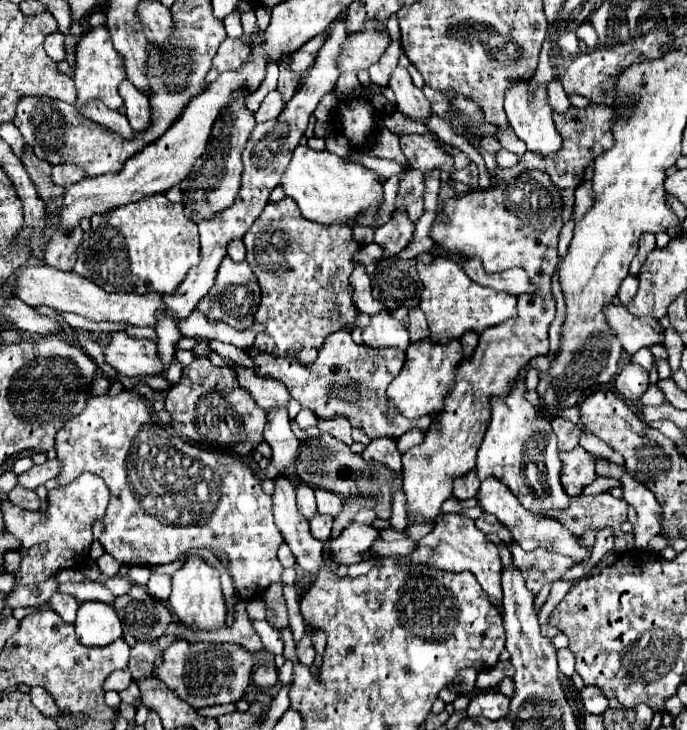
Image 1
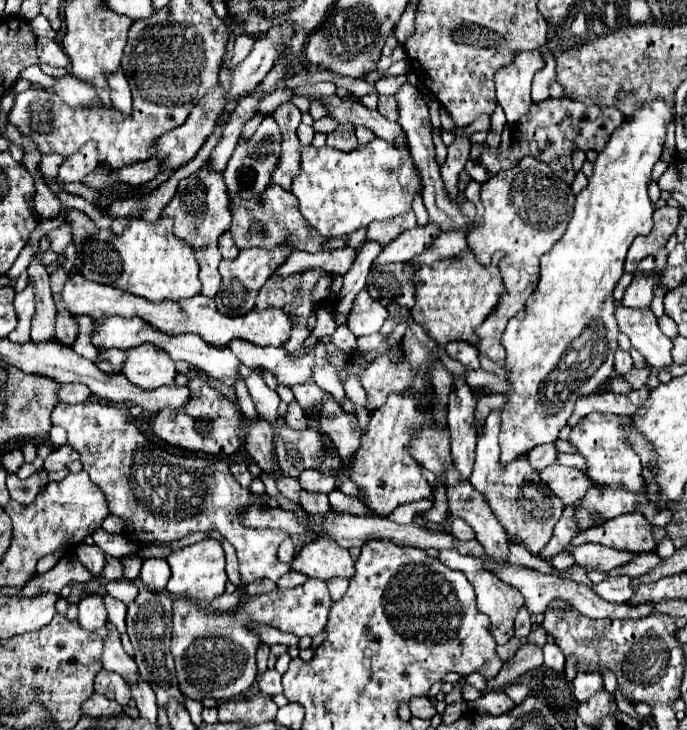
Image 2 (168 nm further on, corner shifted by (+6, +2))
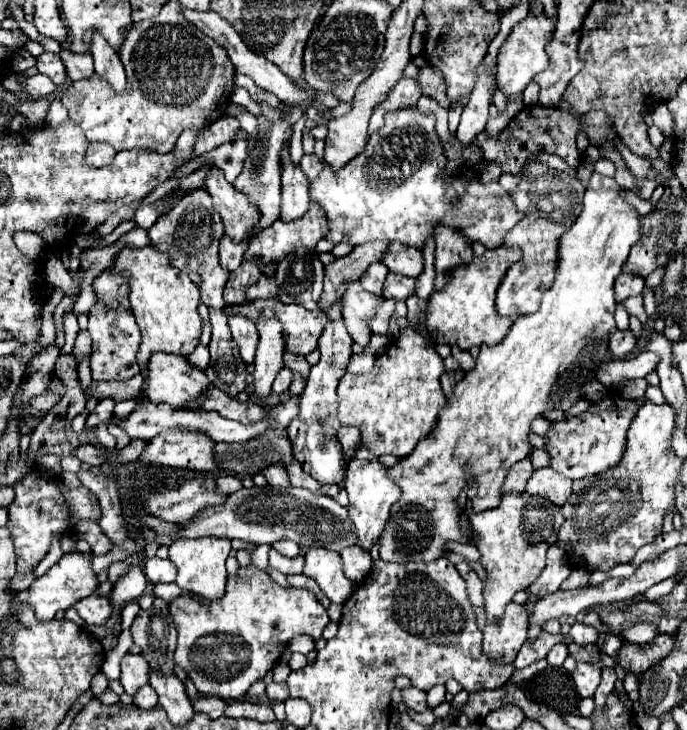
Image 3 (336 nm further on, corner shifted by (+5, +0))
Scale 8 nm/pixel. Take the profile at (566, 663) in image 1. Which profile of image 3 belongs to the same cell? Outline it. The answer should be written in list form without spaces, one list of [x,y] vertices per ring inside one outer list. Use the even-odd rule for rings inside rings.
[[[559,642],[559,644],[555,644],[553,648],[551,648],[551,652],[547,654],[547,662],[549,662],[549,666],[561,666],[563,662],[565,662],[565,658],[567,658],[567,644],[563,644],[563,642]]]

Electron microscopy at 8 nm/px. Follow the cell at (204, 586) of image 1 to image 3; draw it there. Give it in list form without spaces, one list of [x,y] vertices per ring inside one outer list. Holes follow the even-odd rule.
[[[197,538],[197,540],[175,540],[169,546],[169,560],[177,566],[177,580],[175,584],[187,592],[201,594],[205,598],[217,600],[225,594],[225,560],[231,552],[231,540],[227,538]]]

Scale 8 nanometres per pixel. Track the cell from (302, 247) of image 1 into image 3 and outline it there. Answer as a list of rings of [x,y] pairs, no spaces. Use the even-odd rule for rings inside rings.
[[[213,166],[203,182],[203,188],[211,194],[215,210],[221,214],[225,234],[233,240],[245,240],[249,230],[259,222],[259,210],[251,206],[251,200],[237,192],[223,176],[223,170]]]

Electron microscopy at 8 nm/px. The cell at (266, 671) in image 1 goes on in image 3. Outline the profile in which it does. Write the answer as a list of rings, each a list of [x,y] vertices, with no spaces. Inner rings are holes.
[[[271,682],[271,684],[267,684],[267,696],[273,702],[285,702],[289,698],[289,688],[285,682],[281,682],[281,684]]]

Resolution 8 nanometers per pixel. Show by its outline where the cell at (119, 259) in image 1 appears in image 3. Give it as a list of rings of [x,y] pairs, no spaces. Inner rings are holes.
[[[155,246],[145,248],[123,248],[115,258],[115,272],[131,274],[131,308],[135,320],[141,328],[141,346],[137,352],[137,364],[141,374],[147,374],[147,362],[155,352],[189,356],[201,342],[201,326],[203,320],[197,312],[199,304],[199,288],[191,282],[189,276],[183,276],[177,268],[173,268],[167,260],[167,254],[161,254]]]

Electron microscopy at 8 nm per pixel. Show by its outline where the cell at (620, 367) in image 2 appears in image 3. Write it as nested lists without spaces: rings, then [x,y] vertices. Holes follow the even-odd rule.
[[[615,330],[611,336],[609,336],[609,348],[613,352],[615,358],[625,358],[631,348],[635,346],[635,336],[631,330]]]

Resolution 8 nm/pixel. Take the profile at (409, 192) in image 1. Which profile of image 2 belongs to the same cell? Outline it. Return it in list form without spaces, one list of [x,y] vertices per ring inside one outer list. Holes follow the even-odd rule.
[[[410,210],[402,216],[396,216],[392,220],[382,220],[382,222],[376,220],[368,226],[368,240],[378,240],[380,244],[388,244],[406,228],[414,228],[414,224],[416,224],[414,210]]]

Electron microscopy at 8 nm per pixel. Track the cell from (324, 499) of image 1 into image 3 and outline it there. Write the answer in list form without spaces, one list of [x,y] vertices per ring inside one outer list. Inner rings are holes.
[[[339,302],[327,310],[327,316],[333,320],[323,336],[319,338],[319,352],[321,360],[311,368],[307,386],[301,394],[301,404],[299,404],[299,414],[297,418],[291,420],[287,428],[287,436],[293,448],[293,456],[301,462],[303,470],[311,474],[319,484],[341,484],[345,480],[345,456],[341,452],[341,446],[337,442],[337,430],[339,430],[339,420],[337,420],[337,386],[339,380],[343,378],[347,370],[347,362],[351,358],[351,336],[347,328],[343,326]]]

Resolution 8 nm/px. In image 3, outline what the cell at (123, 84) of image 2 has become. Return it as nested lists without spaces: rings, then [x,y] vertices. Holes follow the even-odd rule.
[[[93,34],[91,54],[95,60],[95,72],[105,78],[113,90],[123,90],[125,86],[125,68],[119,60],[119,54],[109,46],[101,34]]]

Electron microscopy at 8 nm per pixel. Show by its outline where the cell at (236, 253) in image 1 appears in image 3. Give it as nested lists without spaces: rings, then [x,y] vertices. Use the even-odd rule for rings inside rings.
[[[227,234],[221,238],[221,244],[219,244],[219,258],[221,258],[221,266],[227,268],[229,272],[237,270],[245,258],[245,252],[249,248],[249,242],[247,240],[241,240],[241,242],[233,242]]]

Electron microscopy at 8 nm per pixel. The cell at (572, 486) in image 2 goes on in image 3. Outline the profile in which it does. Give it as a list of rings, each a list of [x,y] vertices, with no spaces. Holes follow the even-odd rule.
[[[539,468],[527,480],[525,492],[531,494],[531,496],[543,496],[553,504],[563,506],[563,502],[567,502],[569,496],[571,496],[571,484],[573,482],[569,478],[555,474],[555,470]]]

